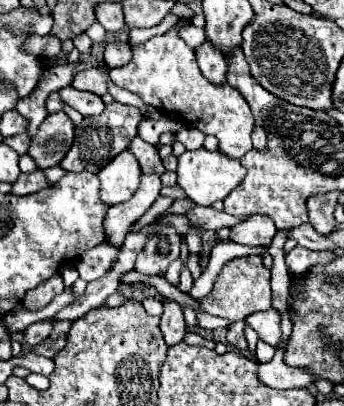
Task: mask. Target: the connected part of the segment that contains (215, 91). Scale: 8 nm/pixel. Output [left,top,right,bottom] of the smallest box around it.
[109,24,255,160]

